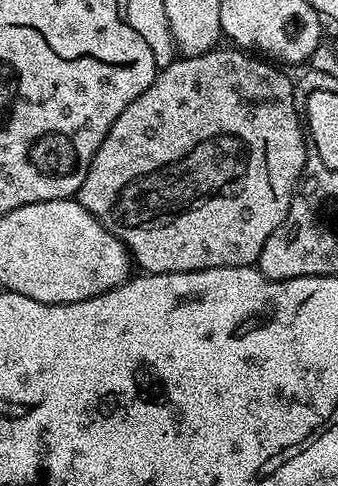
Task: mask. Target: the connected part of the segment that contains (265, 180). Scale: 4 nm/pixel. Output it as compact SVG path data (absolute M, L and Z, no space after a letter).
M217 47L197 57L181 56L163 66L157 72L154 83L150 83L150 87L146 87L146 91L142 91L142 95L138 95L138 99L134 99L134 103L130 103L130 107L126 107L118 119L114 119L106 139L102 139L86 171L86 179L82 179L78 194L80 206L90 211L90 215L94 215L102 227L109 229L128 248L133 262L139 268L141 265L144 273L193 273L222 267L255 266L260 260L262 247L266 247L266 239L270 239L270 235L274 235L274 231L278 231L286 219L297 184L304 177L308 142L296 104L293 78L288 78L283 68L251 52L239 47L224 48Z

